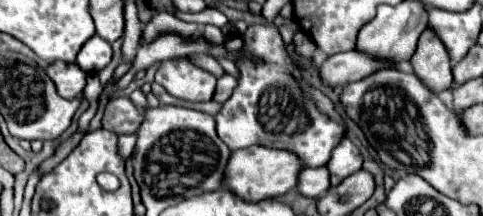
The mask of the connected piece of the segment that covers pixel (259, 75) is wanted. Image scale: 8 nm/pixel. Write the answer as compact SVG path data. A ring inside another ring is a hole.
M252 24L244 34L240 34L244 40L244 46L240 48L240 58L234 62L240 70L238 86L232 92L232 96L224 102L216 118L216 128L220 140L234 152L238 148L248 148L252 144L268 146L268 148L282 148L296 152L306 166L324 166L330 160L332 150L342 142L346 136L344 126L332 118L328 118L324 112L316 108L312 98L304 94L300 82L296 80L298 66L286 52L286 46L282 42L282 36L274 24Z

